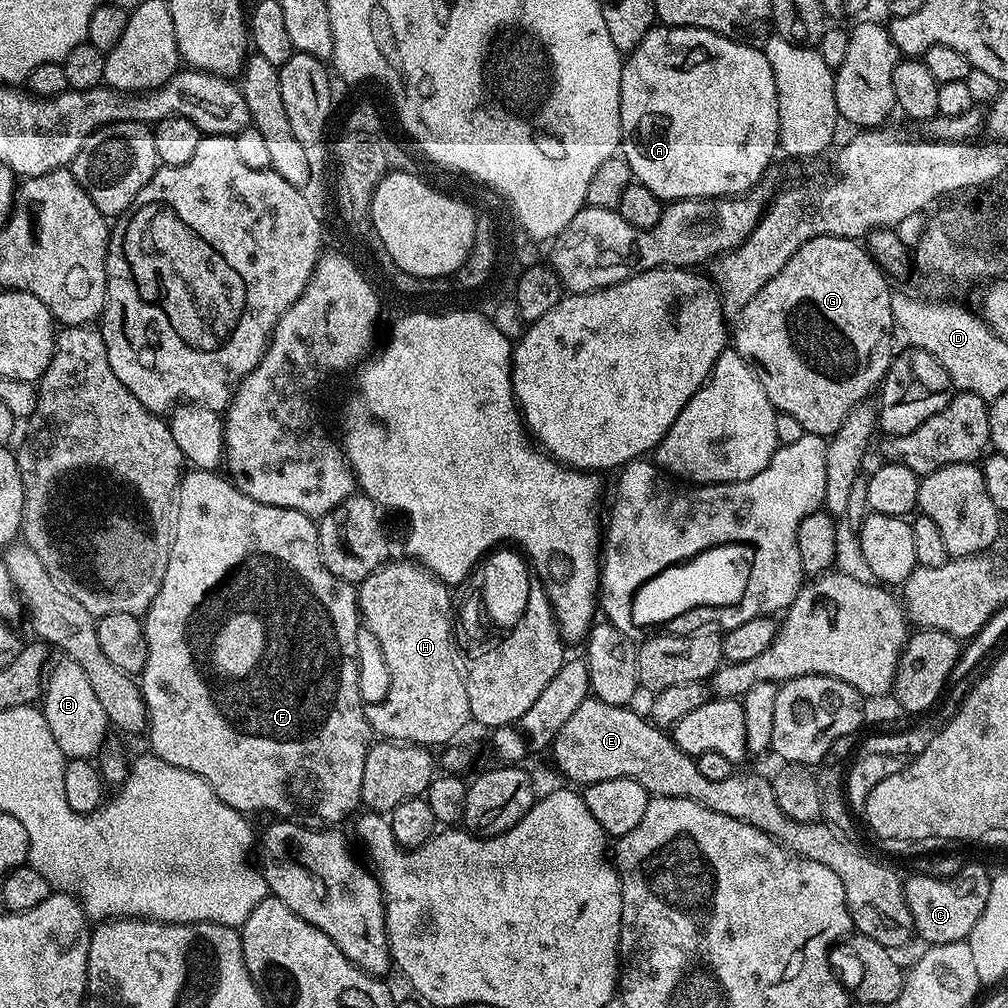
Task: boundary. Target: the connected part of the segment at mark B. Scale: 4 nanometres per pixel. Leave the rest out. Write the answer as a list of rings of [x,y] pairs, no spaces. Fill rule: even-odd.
[[[60,658],[53,668],[51,665],[42,693],[42,711],[50,726],[50,734],[54,734],[54,742],[58,742],[68,760],[95,757],[95,752],[99,753],[105,747],[104,739],[107,738],[108,732],[110,733],[106,710],[102,710],[102,705],[94,695],[94,689],[90,687],[90,682],[78,662]]]

